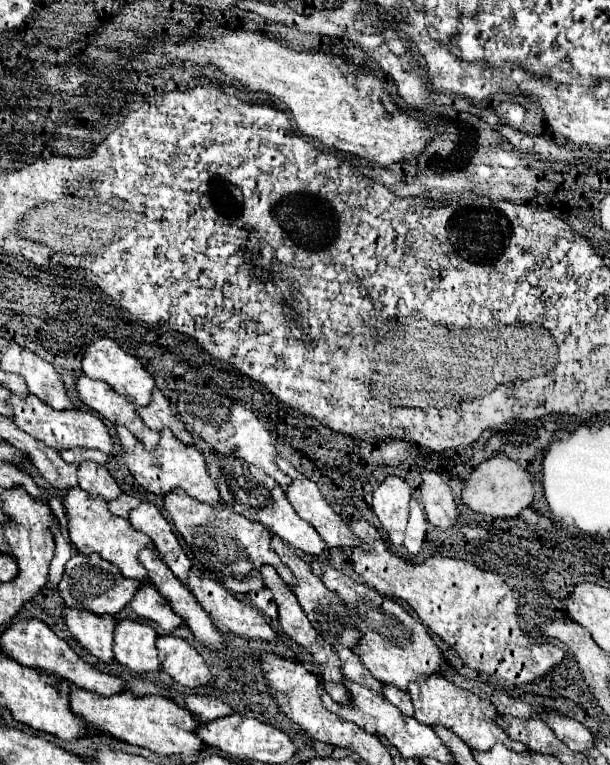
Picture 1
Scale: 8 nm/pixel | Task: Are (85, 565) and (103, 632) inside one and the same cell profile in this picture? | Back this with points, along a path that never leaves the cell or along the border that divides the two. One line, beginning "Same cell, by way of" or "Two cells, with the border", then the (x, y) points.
Two cells, with the border (65, 608), (88, 610), (89, 612), (96, 614), (97, 616), (114, 616)

